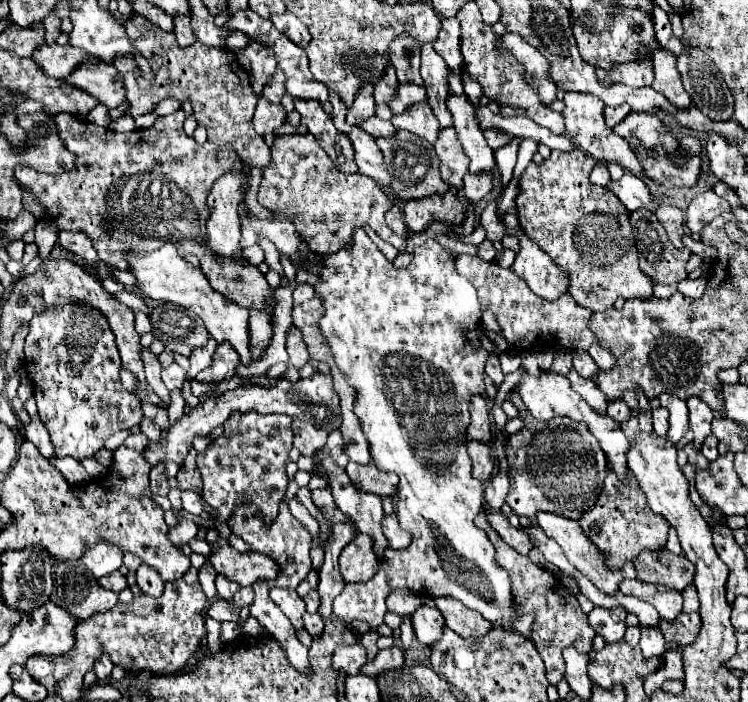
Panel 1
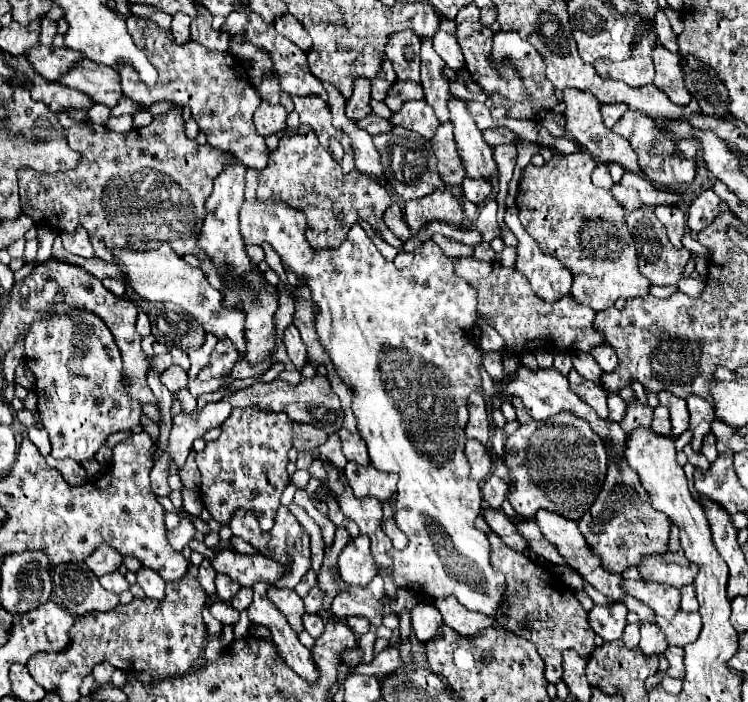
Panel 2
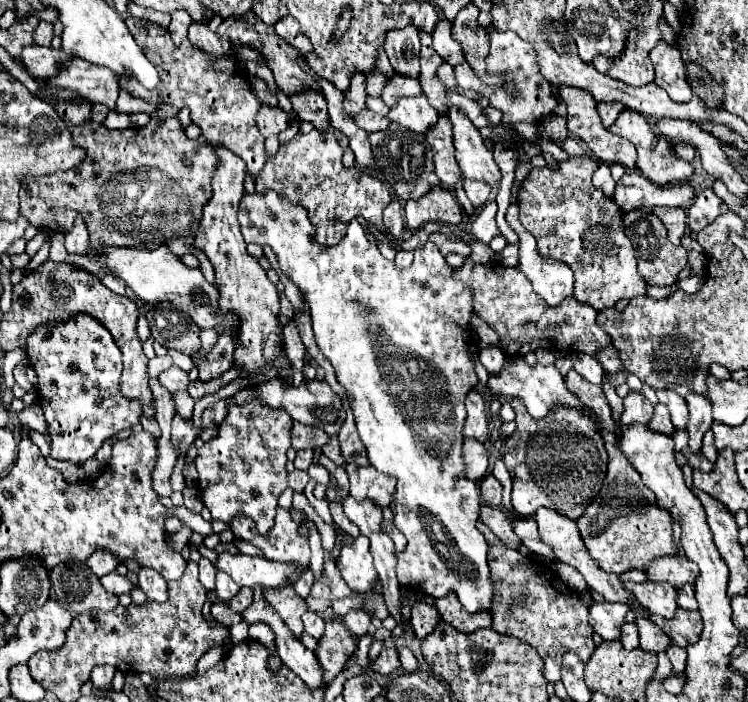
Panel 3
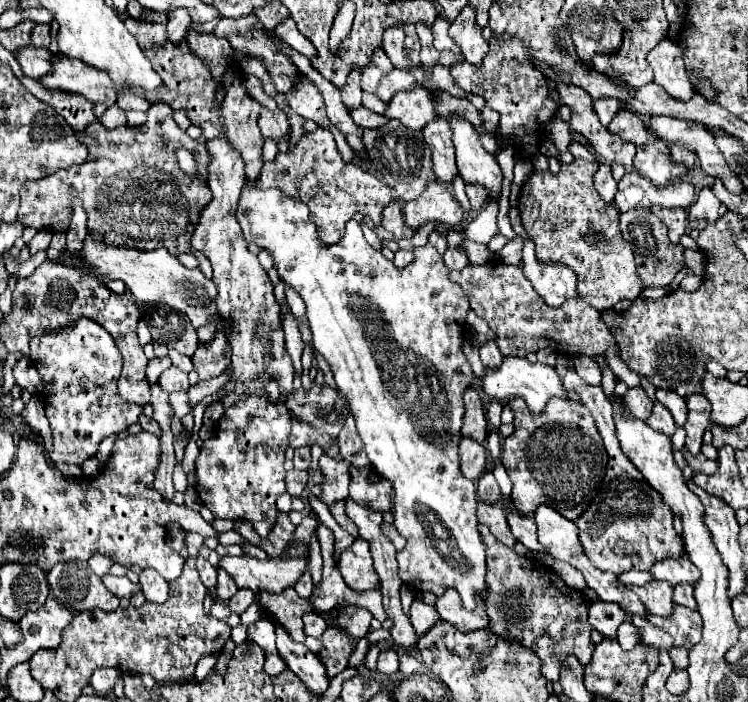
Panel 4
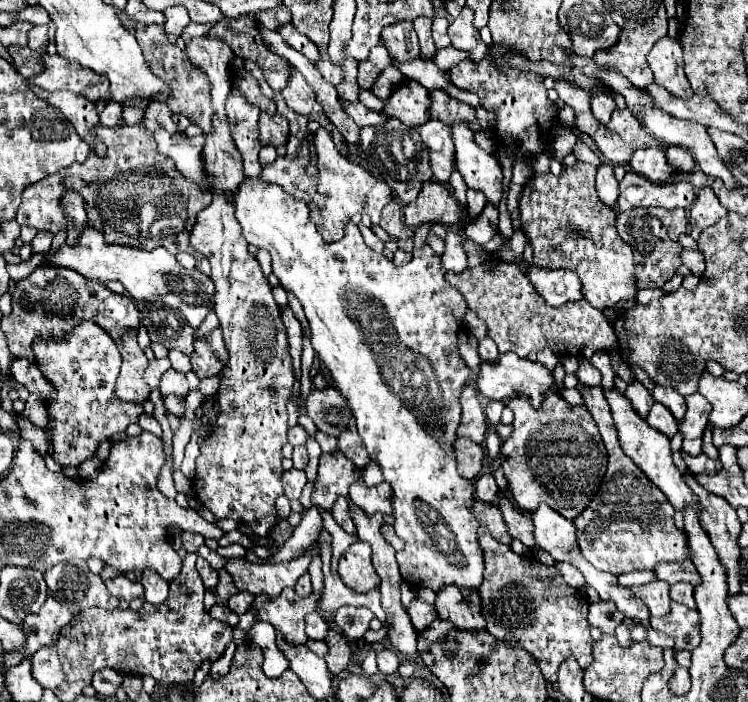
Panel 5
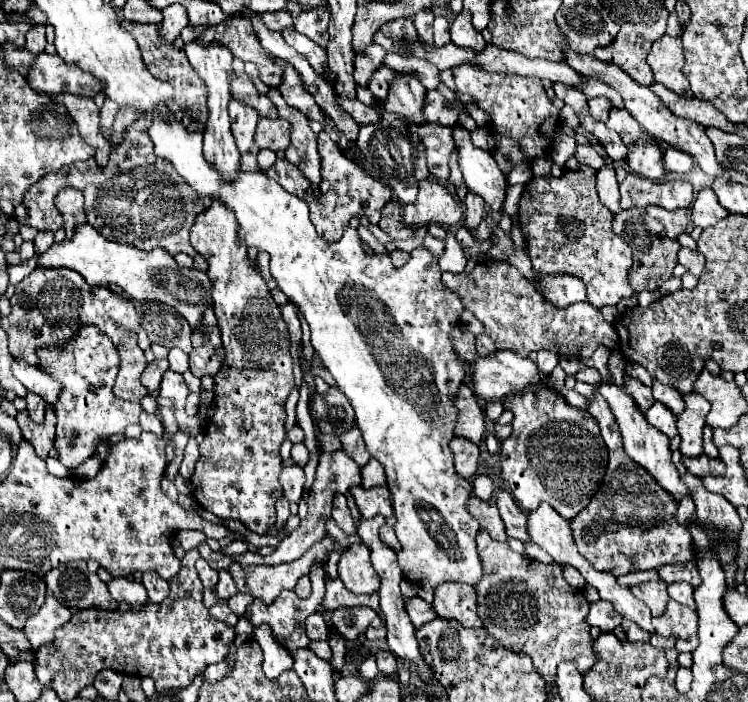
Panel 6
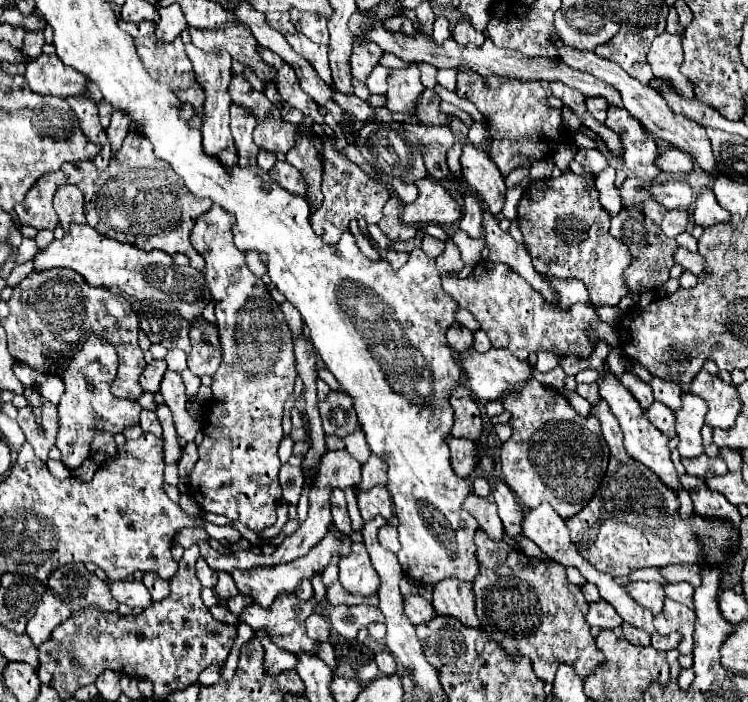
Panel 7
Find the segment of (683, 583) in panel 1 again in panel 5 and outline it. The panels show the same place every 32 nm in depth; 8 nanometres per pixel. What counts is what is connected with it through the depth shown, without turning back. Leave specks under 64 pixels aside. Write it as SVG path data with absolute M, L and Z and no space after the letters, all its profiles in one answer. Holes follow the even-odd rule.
M684 558L680 562L662 562L662 564L656 564L656 568L652 572L654 572L654 576L658 580L664 580L668 584L690 582L692 586L696 586L698 580L700 580L700 574L694 568L694 564L690 562L690 558Z

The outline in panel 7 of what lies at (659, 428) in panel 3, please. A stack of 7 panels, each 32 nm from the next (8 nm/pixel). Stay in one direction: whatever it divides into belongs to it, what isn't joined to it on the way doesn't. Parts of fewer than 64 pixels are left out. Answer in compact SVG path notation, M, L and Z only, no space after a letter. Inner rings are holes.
M654 402L648 410L648 420L662 432L666 434L668 438L674 438L676 436L676 428L674 428L674 412L670 412L670 408L662 406L660 402Z

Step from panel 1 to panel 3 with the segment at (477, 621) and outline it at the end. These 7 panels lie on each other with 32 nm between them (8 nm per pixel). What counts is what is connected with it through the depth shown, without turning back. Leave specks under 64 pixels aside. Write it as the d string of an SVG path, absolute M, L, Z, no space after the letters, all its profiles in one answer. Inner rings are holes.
M448 594L444 598L438 598L434 604L442 616L442 620L446 624L450 624L452 628L456 628L462 634L472 634L480 628L486 628L492 624L492 616L486 612L474 612L470 614L460 600L454 594Z

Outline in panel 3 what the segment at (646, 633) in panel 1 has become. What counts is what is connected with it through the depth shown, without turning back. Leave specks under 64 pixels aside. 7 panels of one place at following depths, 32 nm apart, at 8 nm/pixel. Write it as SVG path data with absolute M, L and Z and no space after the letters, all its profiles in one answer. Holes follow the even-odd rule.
M638 618L636 622L638 632L640 632L640 648L648 652L662 652L670 646L670 638L650 620Z

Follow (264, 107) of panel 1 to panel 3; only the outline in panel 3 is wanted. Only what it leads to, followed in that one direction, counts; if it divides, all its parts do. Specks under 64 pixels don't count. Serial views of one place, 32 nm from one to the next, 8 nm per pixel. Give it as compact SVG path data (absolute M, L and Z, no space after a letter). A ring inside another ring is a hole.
M262 104L256 114L256 126L262 136L280 134L282 130L288 128L288 114L280 106L272 108L272 106Z

